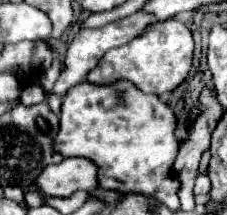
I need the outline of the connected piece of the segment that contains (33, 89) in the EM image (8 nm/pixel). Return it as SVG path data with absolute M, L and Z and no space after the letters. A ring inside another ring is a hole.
M29 85L21 91L21 97L19 97L21 103L25 105L33 105L33 103L41 103L45 101L45 91L39 87L39 85Z

